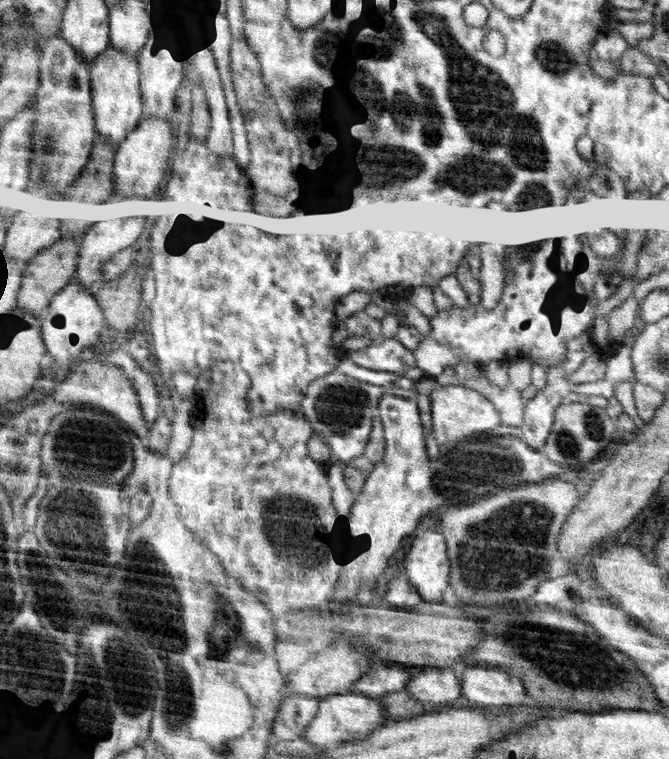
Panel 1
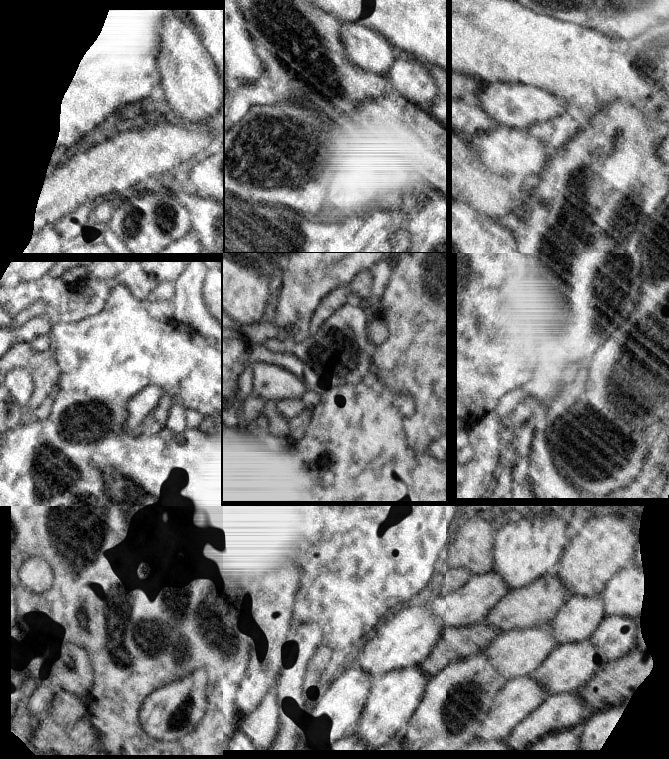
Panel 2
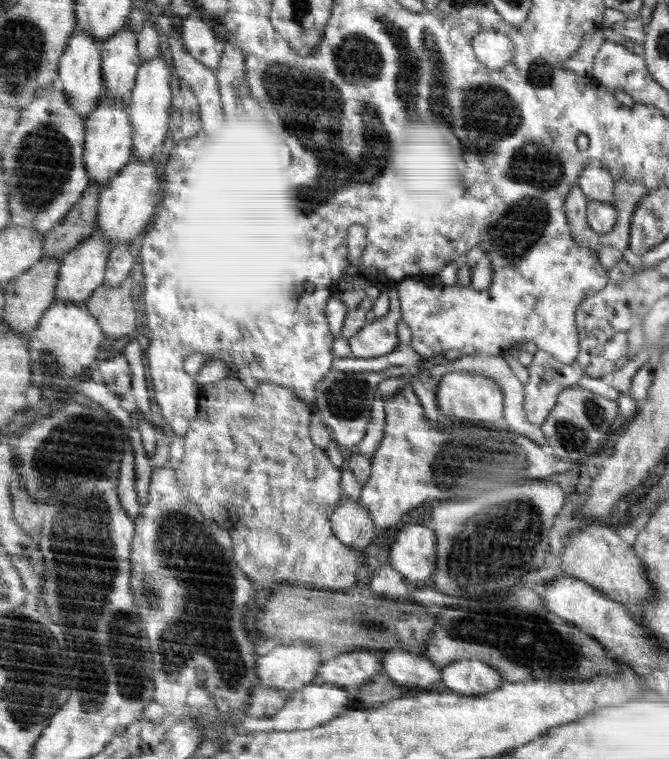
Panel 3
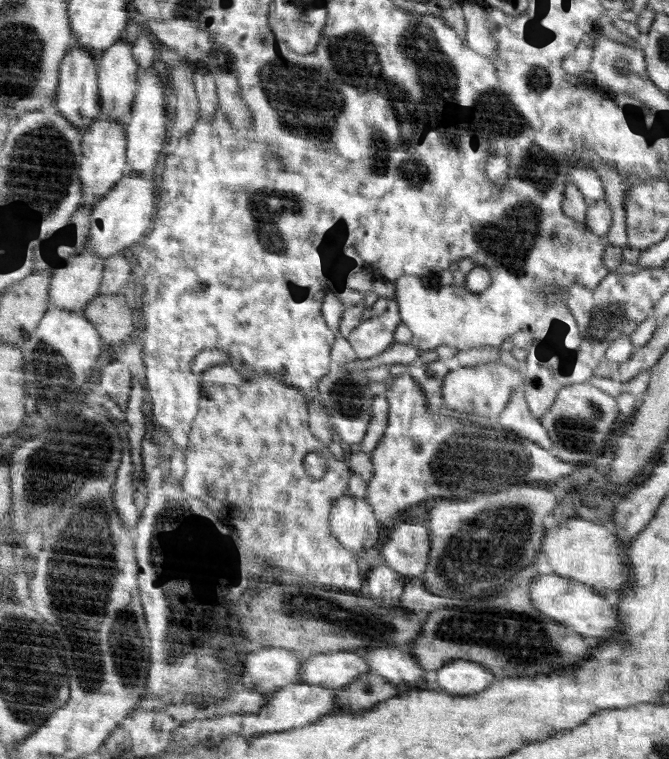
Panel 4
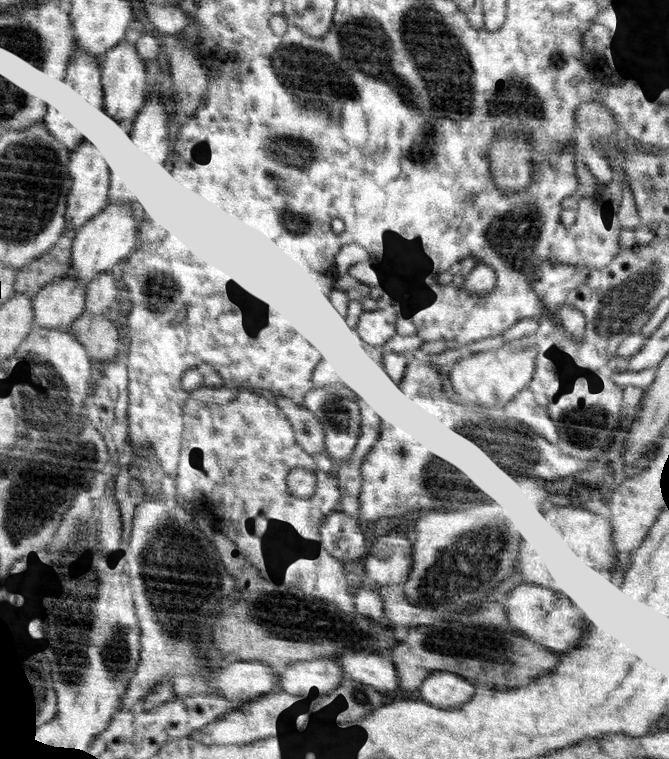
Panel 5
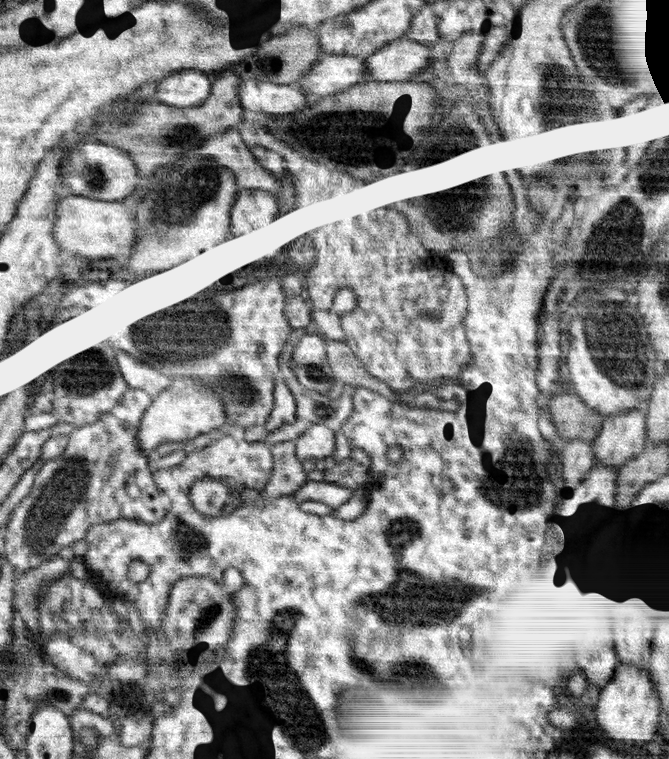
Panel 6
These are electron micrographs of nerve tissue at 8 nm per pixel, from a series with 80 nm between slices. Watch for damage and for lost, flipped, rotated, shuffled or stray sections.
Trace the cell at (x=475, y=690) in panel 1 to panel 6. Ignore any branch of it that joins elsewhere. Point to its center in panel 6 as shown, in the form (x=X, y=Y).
(x=186, y=88)

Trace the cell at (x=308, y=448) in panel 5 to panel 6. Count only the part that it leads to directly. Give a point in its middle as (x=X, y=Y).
(x=347, y=369)

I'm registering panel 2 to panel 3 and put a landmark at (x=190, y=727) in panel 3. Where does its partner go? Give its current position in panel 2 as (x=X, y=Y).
(x=645, y=158)

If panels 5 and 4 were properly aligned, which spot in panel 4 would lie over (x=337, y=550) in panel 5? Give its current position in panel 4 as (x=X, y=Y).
(x=349, y=536)

